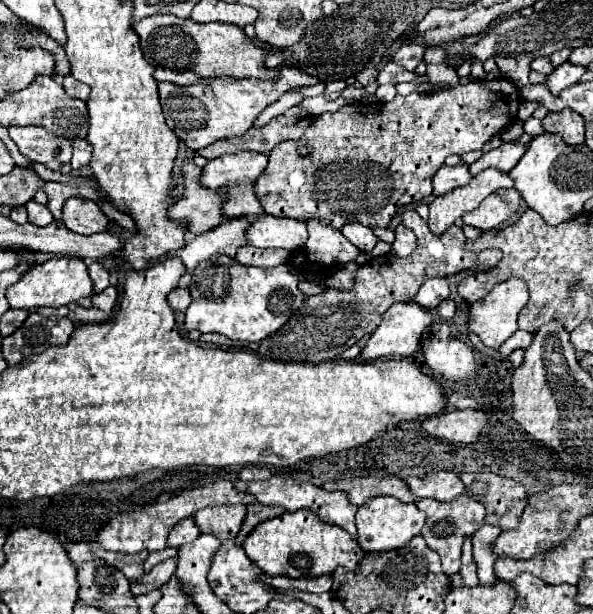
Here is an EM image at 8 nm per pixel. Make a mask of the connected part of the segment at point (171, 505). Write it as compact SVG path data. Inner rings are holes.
M218 480L218 482L208 484L208 486L200 486L200 488L194 488L194 490L184 490L184 492L180 492L178 496L170 498L164 504L144 506L138 512L122 514L122 516L112 518L110 524L104 526L104 530L100 532L98 542L104 550L110 550L110 552L124 552L124 554L138 554L142 550L158 552L158 550L166 548L166 536L180 520L194 516L200 508L206 508L206 506L230 506L230 504L248 506L248 504L256 504L256 498L252 494L238 492L234 488L234 484L228 482L228 480Z

